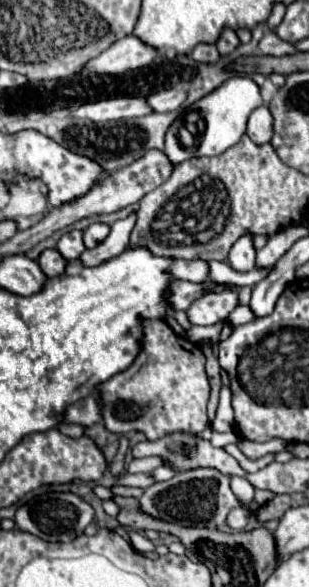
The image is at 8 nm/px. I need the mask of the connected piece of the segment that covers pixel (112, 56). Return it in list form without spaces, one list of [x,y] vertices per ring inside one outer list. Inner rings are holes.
[[[126,35],[102,51],[94,61],[88,61],[82,69],[98,75],[122,75],[126,71],[142,69],[156,59],[156,51],[144,45],[138,37]]]

